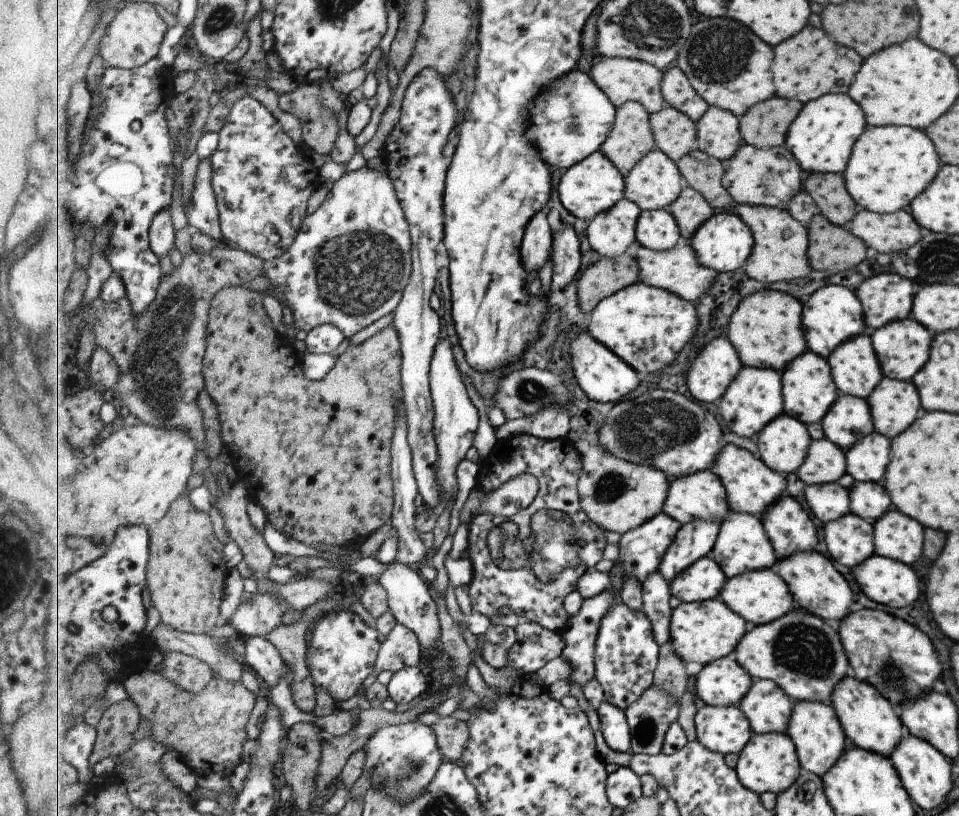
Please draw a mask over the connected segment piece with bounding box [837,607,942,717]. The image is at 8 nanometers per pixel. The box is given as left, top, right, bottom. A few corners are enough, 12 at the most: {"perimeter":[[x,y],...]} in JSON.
{"perimeter":[[860,607],[837,631],[850,674],[897,717],[933,692],[927,636]]}

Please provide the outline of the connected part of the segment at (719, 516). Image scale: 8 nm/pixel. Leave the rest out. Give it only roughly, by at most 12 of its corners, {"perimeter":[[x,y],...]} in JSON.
{"perimeter":[[712,470],[671,481],[663,513],[687,525],[727,520],[727,488]]}

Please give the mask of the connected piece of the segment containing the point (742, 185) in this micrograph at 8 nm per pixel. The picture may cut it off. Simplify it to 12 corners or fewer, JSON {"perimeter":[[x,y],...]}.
{"perimeter":[[744,144],[723,178],[736,203],[787,208],[807,173],[786,145]]}

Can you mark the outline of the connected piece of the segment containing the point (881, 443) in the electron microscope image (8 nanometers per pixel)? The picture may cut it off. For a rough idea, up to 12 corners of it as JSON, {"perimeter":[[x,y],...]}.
{"perimeter":[[874,431],[843,451],[853,481],[881,484],[889,440]]}

